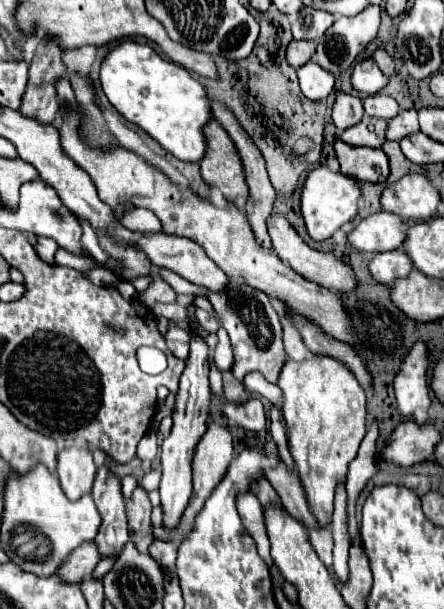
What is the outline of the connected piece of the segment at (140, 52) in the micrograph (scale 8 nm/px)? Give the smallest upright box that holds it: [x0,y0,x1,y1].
[100,40,210,162]

